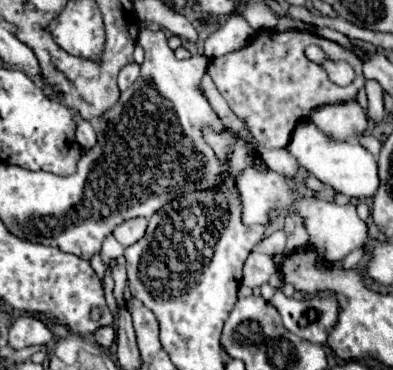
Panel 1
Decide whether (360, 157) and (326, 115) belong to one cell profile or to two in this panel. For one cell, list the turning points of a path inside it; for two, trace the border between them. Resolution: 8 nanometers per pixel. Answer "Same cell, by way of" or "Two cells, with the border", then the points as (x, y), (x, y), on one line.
Two cells, with the border (310, 118), (322, 132), (327, 133), (328, 136), (335, 137), (336, 140), (357, 141)

